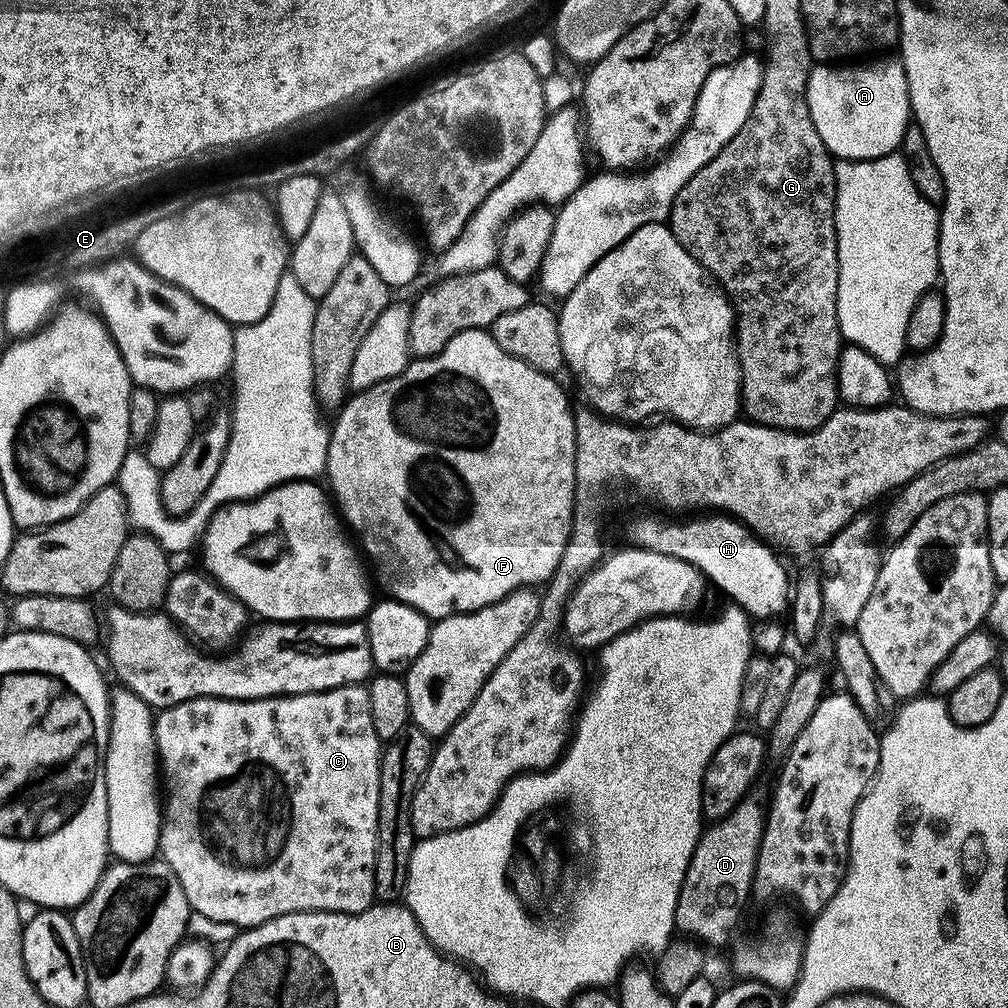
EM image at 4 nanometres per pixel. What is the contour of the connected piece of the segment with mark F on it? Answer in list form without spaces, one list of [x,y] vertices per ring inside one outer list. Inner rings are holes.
[[[475,328],[474,330],[460,332],[457,336],[452,336],[450,342],[446,342],[446,346],[438,355],[413,359],[402,374],[398,374],[392,380],[378,382],[373,388],[367,388],[364,392],[349,395],[348,399],[344,401],[338,412],[340,417],[337,418],[336,425],[334,423],[331,425],[328,437],[328,453],[326,454],[326,466],[324,467],[326,477],[328,476],[329,485],[327,484],[327,487],[330,489],[331,499],[338,509],[343,523],[351,529],[354,536],[354,531],[356,531],[357,537],[355,536],[355,539],[370,564],[370,559],[372,559],[372,564],[376,567],[376,576],[374,572],[375,583],[377,585],[380,583],[388,591],[385,593],[391,599],[414,606],[414,610],[418,610],[422,615],[428,617],[429,621],[435,622],[447,616],[457,616],[459,612],[477,612],[479,608],[485,608],[502,598],[506,598],[514,590],[540,586],[552,579],[554,570],[558,570],[558,562],[562,562],[562,554],[568,545],[568,539],[572,533],[572,513],[576,510],[576,418],[573,405],[568,405],[568,396],[564,393],[563,386],[556,379],[555,375],[534,370],[534,366],[526,366],[526,362],[506,354],[506,350],[502,350],[502,346],[498,346],[498,342],[494,342],[491,331]]]

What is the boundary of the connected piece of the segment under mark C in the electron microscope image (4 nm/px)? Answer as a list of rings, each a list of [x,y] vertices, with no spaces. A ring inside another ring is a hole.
[[[347,684],[341,688],[331,688],[325,692],[311,692],[297,696],[270,696],[266,700],[217,700],[215,696],[205,696],[195,700],[187,700],[175,704],[172,708],[162,708],[155,713],[156,754],[158,767],[162,773],[162,788],[166,795],[162,800],[162,819],[160,822],[159,855],[164,863],[174,870],[178,882],[182,882],[182,890],[186,890],[189,909],[216,924],[237,924],[237,929],[257,928],[267,920],[278,918],[291,912],[365,912],[376,900],[376,839],[378,838],[378,814],[380,813],[380,757],[382,741],[374,734],[374,721],[370,719],[370,698],[367,687],[358,684]]]

